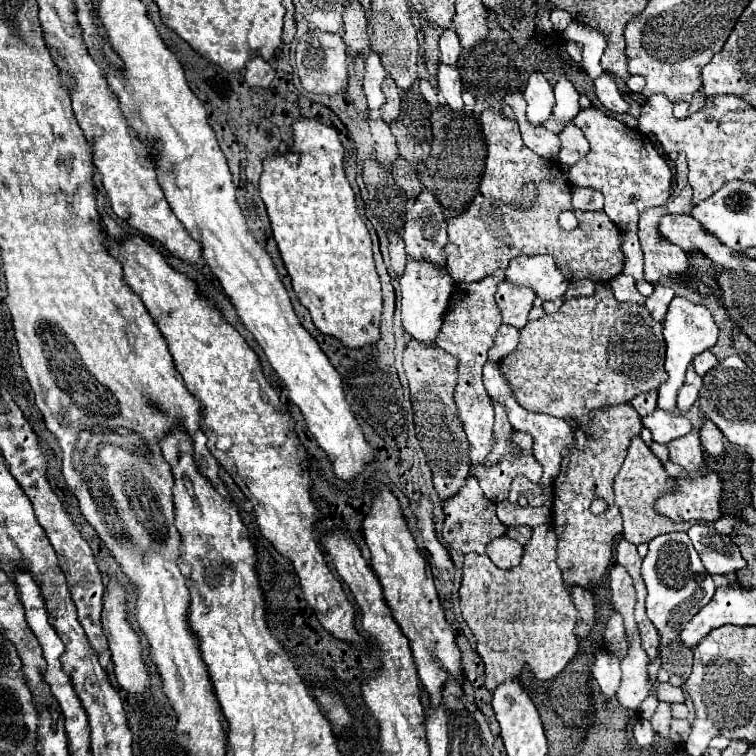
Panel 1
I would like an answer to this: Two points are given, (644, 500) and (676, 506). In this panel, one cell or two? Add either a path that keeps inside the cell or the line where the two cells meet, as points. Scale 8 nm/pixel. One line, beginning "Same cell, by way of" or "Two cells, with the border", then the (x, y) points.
Two cells, with the border (674, 478), (674, 489), (663, 493), (654, 502), (654, 508), (658, 514), (676, 523), (691, 520), (715, 522), (722, 519), (723, 515)

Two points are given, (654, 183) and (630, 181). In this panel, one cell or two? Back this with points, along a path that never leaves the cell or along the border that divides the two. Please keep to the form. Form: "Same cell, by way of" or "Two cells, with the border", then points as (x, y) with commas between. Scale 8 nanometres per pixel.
Same cell, by way of (654, 188), (634, 189)

